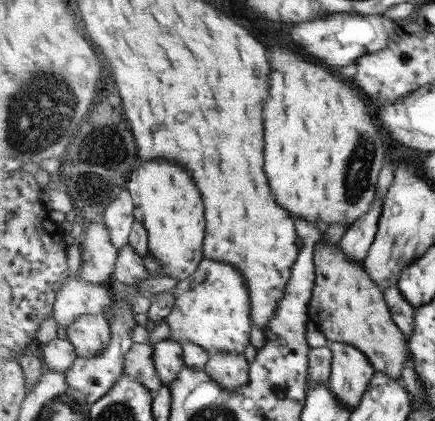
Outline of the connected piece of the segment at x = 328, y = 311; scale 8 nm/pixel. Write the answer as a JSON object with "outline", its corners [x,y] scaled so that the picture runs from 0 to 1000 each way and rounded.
{"outline":[[[743,563],[729,577],[722,620],[726,622],[729,660],[717,694],[713,736],[731,786],[752,803],[754,812],[784,812],[816,822],[830,831],[830,838],[844,843],[864,884],[894,891],[899,900],[922,903],[929,893],[936,853],[940,853],[940,803],[931,800],[929,789],[901,755],[901,739],[885,717],[880,689],[864,670],[857,670],[846,641],[837,634],[837,625],[814,622],[786,596],[777,577],[766,587],[747,582]]]}

